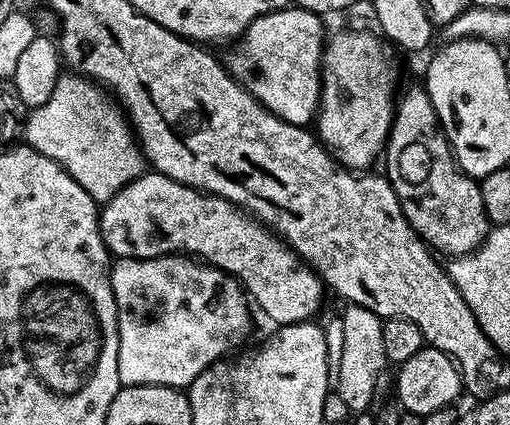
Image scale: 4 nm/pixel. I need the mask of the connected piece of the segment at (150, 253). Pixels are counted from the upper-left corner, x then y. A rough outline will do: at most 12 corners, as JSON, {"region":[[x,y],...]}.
{"region":[[146,171],[100,206],[114,258],[223,269],[274,326],[323,282],[256,217]]}

